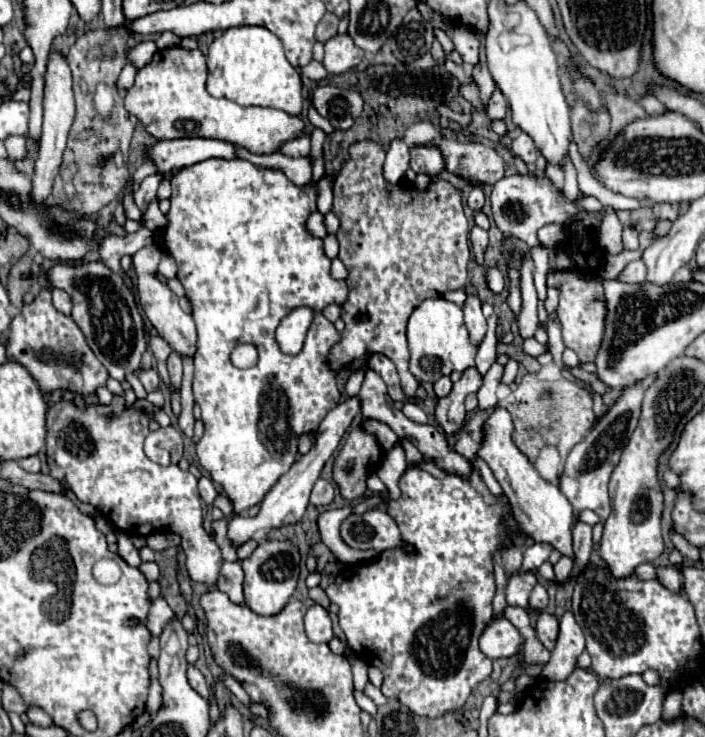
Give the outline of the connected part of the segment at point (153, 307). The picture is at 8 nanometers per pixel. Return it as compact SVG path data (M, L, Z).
M142 248L132 256L134 266L136 266L136 274L138 274L138 284L136 284L138 300L140 300L144 314L152 322L152 326L158 330L158 336L170 344L172 352L178 354L180 358L194 358L194 354L196 354L196 324L190 314L184 314L184 310L178 304L178 298L172 294L168 284L160 282L154 276L158 272L160 256L162 256L162 252L156 248Z

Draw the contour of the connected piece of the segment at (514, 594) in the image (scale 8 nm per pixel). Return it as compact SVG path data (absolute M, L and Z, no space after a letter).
M522 572L516 574L508 580L508 588L506 588L506 600L510 606L520 606L526 608L528 606L528 596L530 590L536 586L536 576L532 572Z

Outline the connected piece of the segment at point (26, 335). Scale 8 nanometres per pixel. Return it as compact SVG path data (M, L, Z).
M44 288L34 302L24 304L22 312L12 318L10 336L6 342L6 354L22 364L30 376L36 380L42 394L52 394L56 390L70 390L82 396L96 394L100 386L106 386L108 370L94 356L90 346L84 340L84 334L76 322L60 314L52 306L50 288Z

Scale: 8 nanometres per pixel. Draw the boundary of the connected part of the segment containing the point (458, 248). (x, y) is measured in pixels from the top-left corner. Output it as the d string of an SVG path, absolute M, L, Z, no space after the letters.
M372 140L356 142L350 146L350 160L340 168L334 180L334 208L332 212L340 220L340 230L336 238L340 242L338 258L348 270L346 284L350 288L348 300L342 306L342 320L346 328L336 346L330 348L328 364L332 370L344 368L344 364L354 362L366 350L382 352L388 356L398 370L402 392L406 398L416 398L418 380L408 370L408 342L406 342L406 322L412 310L426 298L440 298L448 290L460 290L466 284L466 266L470 260L468 244L468 222L460 202L460 190L450 182L440 178L426 190L410 188L402 182L390 186L382 176L384 150Z

